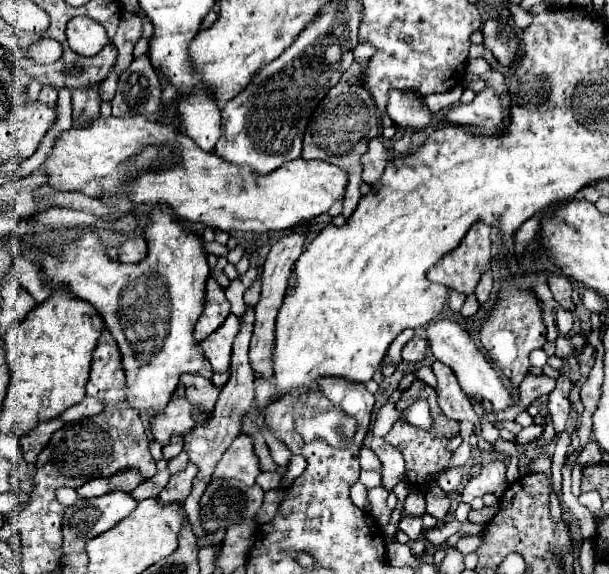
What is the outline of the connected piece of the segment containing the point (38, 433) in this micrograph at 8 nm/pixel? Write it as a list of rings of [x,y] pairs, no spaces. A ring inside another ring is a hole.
[[[54,418],[50,422],[42,422],[38,424],[38,428],[34,428],[28,436],[24,436],[20,440],[20,446],[22,446],[22,452],[24,452],[24,458],[26,462],[34,462],[38,460],[38,452],[42,452],[42,448],[50,442],[50,436],[62,428],[64,422],[60,418]]]

